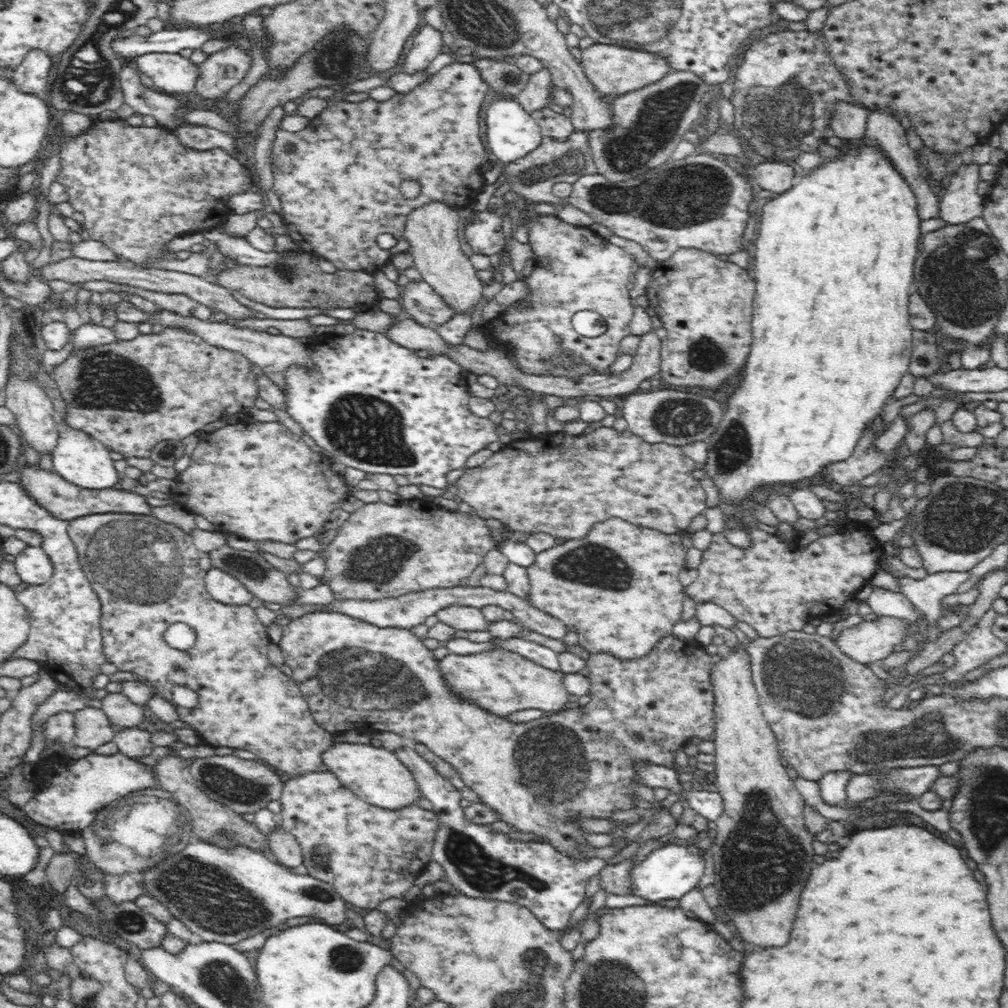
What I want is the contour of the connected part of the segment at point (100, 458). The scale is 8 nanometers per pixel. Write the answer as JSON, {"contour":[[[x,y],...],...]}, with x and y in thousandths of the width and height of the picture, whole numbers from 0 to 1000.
{"contour":[[[75,426],[60,427],[56,444],[51,449],[55,469],[75,482],[97,487],[111,484],[121,474],[121,471],[113,463],[109,446],[85,429]]]}

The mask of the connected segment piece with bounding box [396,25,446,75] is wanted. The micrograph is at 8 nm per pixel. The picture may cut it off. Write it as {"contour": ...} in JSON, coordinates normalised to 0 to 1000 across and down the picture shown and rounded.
{"contour":[[[427,25],[421,26],[409,38],[407,52],[403,52],[401,61],[399,57],[397,65],[393,67],[393,71],[411,74],[413,71],[423,68],[438,54],[440,46],[442,45],[438,41],[438,33],[434,32]]]}

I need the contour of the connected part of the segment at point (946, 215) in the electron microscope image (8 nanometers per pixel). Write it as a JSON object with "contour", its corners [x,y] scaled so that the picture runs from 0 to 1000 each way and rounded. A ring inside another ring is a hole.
{"contour":[[[956,163],[946,171],[944,180],[932,198],[932,215],[944,222],[960,220],[975,211],[975,194],[970,193],[972,165]]]}

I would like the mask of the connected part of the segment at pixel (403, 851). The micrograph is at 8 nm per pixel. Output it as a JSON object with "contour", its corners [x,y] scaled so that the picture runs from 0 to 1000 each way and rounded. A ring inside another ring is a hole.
{"contour":[[[328,765],[288,771],[280,782],[276,812],[285,825],[298,836],[300,865],[328,877],[343,895],[351,899],[373,902],[384,891],[398,891],[428,854],[428,842],[436,817],[430,804],[405,799],[389,805],[365,798],[341,781]]]}

